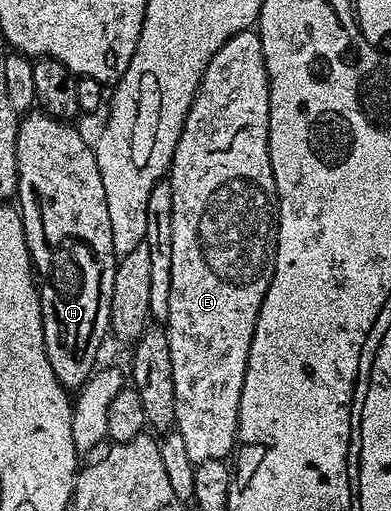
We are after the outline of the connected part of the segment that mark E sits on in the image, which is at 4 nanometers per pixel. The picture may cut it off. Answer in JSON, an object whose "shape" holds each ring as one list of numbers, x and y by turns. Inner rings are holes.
{"shape":[[255,29,243,30,218,52,206,64,200,86,188,109,188,115,182,128,182,136,174,148,172,165,166,181,172,185,174,192,174,236,170,252,170,308,166,319,168,343,170,344,170,364,174,364,174,408,176,409,175,429,180,432,186,446,186,454,192,463,206,460,227,459,233,453,238,439,238,408,242,400,242,384,246,380,246,364,250,356,250,344,254,340,254,328,266,288,276,271,276,227,278,225,278,203,276,201,276,181,270,168,270,148,268,147,268,125,270,124,270,92,268,91,268,73,266,60,262,56,262,40]]}

